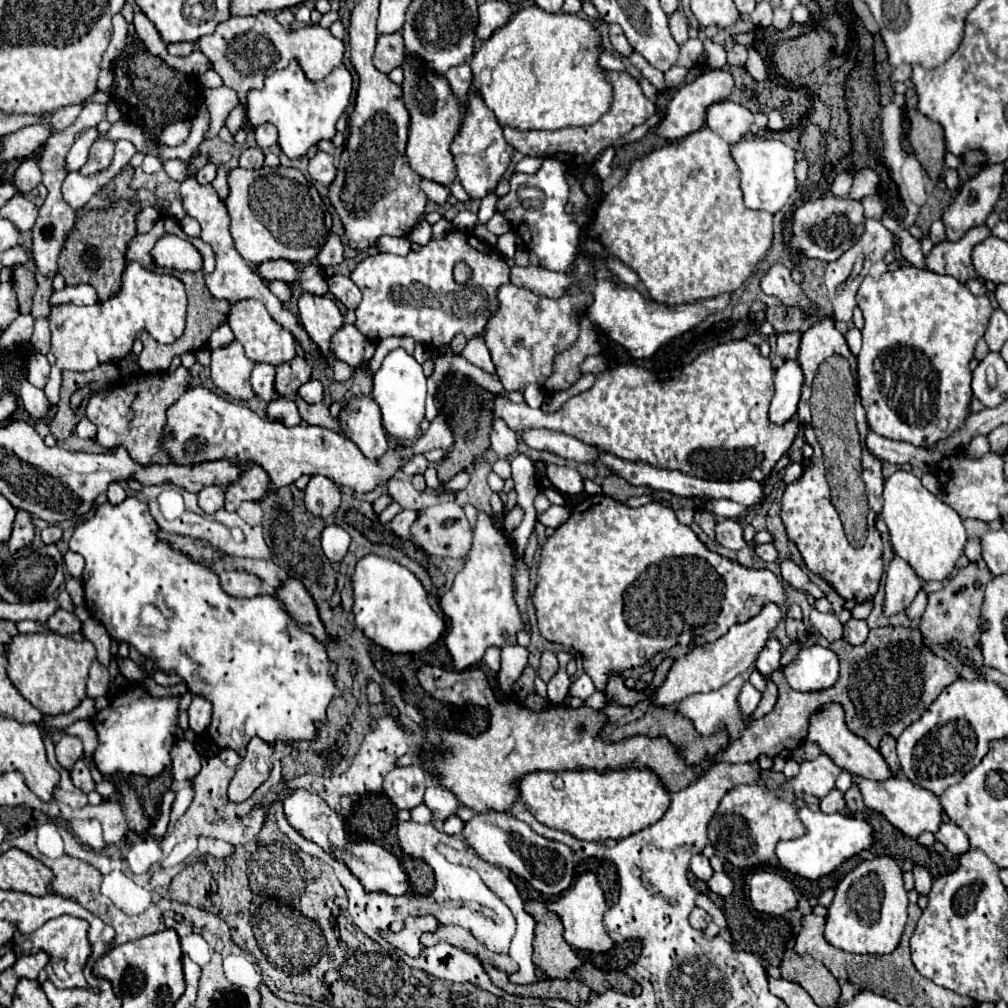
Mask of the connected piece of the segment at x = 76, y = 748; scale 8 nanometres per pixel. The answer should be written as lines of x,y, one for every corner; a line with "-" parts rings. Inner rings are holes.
61,734
61,738
55,744
55,756
65,770
71,770
75,766
75,762
81,760
81,756
83,756
81,738
71,736
71,734

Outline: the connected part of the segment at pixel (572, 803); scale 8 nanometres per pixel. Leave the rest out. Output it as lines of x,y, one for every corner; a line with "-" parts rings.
615,770
615,772
531,772
515,782
521,802
545,826
569,832
579,840
601,842
607,838
621,840
651,824
655,824
669,808
669,792
663,790
659,778
649,770

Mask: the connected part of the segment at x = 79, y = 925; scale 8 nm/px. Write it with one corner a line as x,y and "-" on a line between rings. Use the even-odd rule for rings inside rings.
57,916
53,920
45,922
39,930
35,930
33,934
27,936
31,940
31,944
33,944
33,950
31,952
43,950
43,952
49,954
49,964
47,964
45,970
47,970
47,978
57,988
89,988
87,982
85,982
85,978
83,978
83,966
85,966
85,962
87,962
87,958
91,954
91,946
87,942
87,928
89,928
89,924
85,920
81,920
81,918
-
57,962
65,962
65,966
67,966
67,978
63,978
63,980
55,974
55,968
53,966

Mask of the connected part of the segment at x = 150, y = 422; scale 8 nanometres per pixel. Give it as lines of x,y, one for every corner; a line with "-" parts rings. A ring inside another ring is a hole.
177,368
173,376
167,374
147,374
128,376
125,382
113,382
103,392
95,392
89,398
85,416
95,422
97,436
94,441
105,448
125,446
133,460
139,464
165,464
167,454
159,450
161,428
165,426
165,410
171,406
185,390
189,382
189,370

